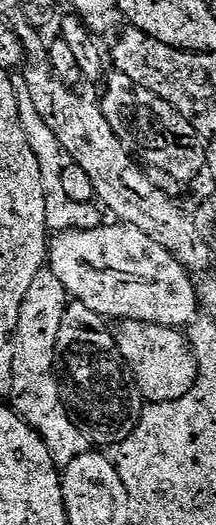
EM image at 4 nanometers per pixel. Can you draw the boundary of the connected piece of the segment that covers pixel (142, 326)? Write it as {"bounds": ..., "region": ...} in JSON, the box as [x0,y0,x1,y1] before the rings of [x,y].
{"bounds":[113,319,199,403],"region":[[[120,319],[114,324],[113,334],[117,349],[147,403],[177,401],[185,397],[189,389],[193,389],[199,376],[199,362],[195,350],[191,348],[190,338],[182,330],[145,321]]]}

